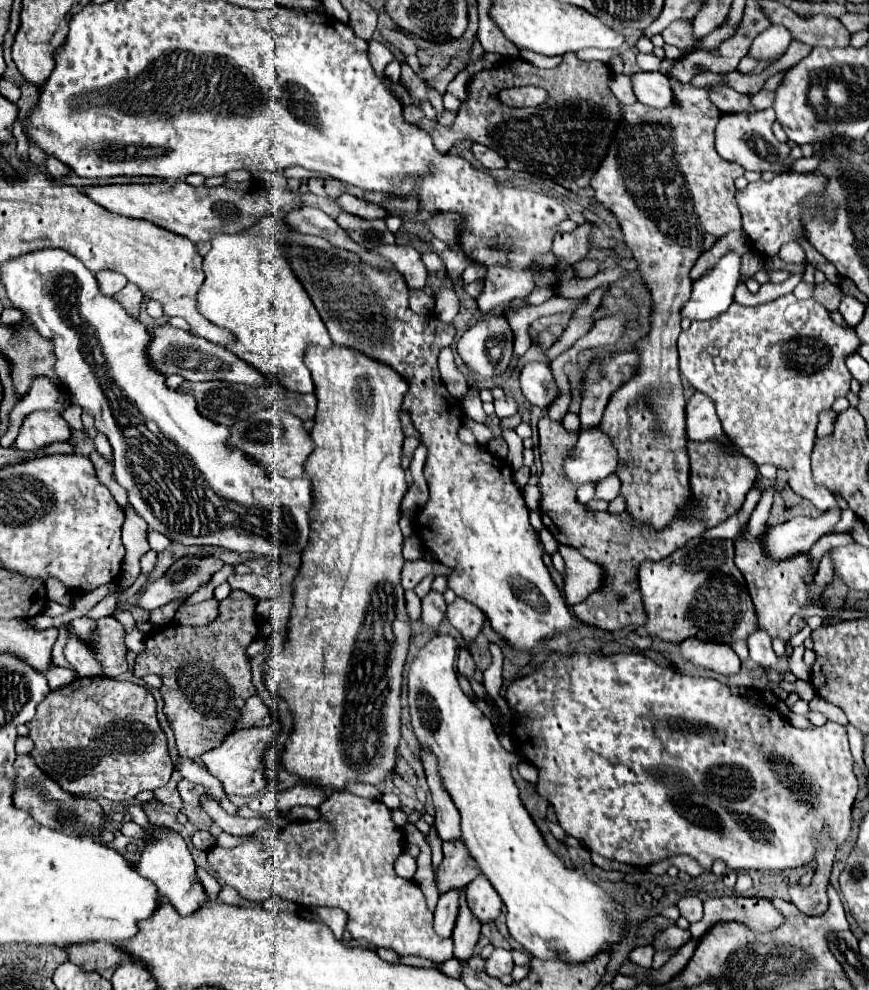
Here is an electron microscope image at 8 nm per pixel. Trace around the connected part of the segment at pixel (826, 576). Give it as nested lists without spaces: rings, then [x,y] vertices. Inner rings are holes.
[[[826,551],[824,557],[820,559],[818,575],[816,575],[816,583],[818,583],[818,587],[824,587],[824,585],[832,583],[832,559],[828,559],[828,551]]]

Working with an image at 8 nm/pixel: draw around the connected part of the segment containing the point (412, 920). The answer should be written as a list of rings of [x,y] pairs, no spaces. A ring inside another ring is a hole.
[[[332,793],[318,807],[320,819],[286,823],[282,827],[270,823],[264,829],[248,835],[242,845],[232,849],[214,847],[208,851],[210,865],[248,901],[264,901],[278,895],[298,905],[340,907],[348,915],[346,929],[354,939],[372,941],[376,947],[386,947],[398,955],[420,955],[438,963],[452,959],[452,941],[436,935],[432,913],[426,907],[426,897],[416,881],[402,879],[394,873],[394,861],[404,851],[404,833],[392,821],[392,811],[382,801],[364,799],[352,793]]]

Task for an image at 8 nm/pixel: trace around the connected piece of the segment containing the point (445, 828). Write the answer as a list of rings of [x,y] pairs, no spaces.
[[[422,751],[422,763],[426,769],[426,777],[428,777],[428,787],[434,799],[434,807],[436,807],[436,831],[438,837],[442,841],[458,841],[460,839],[460,813],[456,811],[450,795],[444,791],[440,777],[436,773],[436,759],[428,753]]]

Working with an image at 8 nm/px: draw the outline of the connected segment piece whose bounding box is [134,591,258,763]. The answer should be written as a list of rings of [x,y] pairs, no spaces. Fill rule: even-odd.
[[[232,591],[228,599],[220,601],[218,607],[218,617],[216,621],[208,623],[208,625],[178,625],[178,623],[168,623],[162,627],[154,627],[148,635],[146,635],[146,651],[136,655],[136,665],[134,665],[134,675],[142,677],[148,673],[156,673],[162,677],[162,699],[164,699],[164,713],[166,719],[170,723],[170,729],[174,731],[176,737],[176,749],[182,757],[188,757],[196,763],[198,755],[218,747],[224,737],[228,735],[228,731],[232,729],[244,701],[248,697],[252,697],[256,693],[254,685],[252,685],[252,675],[250,675],[250,659],[246,657],[244,649],[248,647],[250,641],[256,639],[256,629],[258,623],[254,619],[254,607],[256,601],[244,593],[244,591]]]

